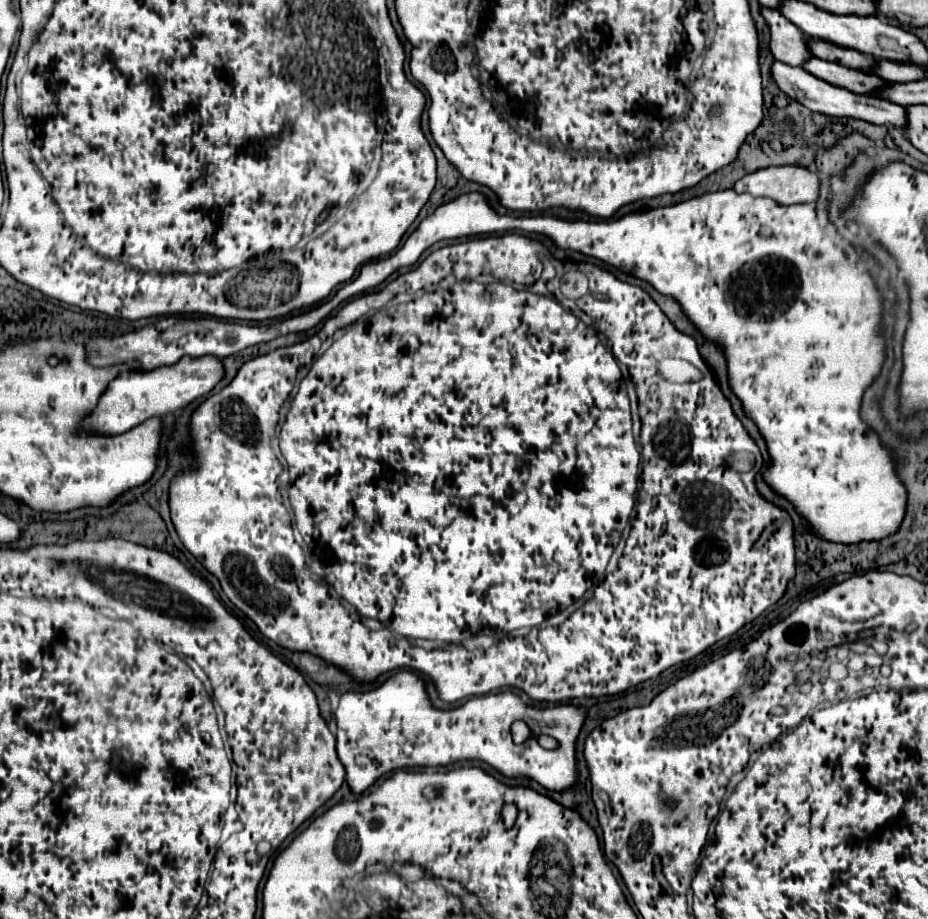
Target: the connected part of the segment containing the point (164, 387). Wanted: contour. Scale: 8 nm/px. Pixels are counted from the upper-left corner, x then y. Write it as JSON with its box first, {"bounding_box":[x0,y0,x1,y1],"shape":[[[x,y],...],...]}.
{"bounding_box":[86,355,226,435],"shape":[[[204,355],[200,359],[182,357],[172,367],[158,367],[152,371],[140,371],[140,373],[122,373],[108,385],[96,409],[86,419],[86,427],[88,429],[92,427],[92,433],[98,431],[104,435],[126,433],[150,417],[168,415],[176,409],[190,405],[198,397],[208,395],[224,377],[224,373],[226,373],[224,363],[214,355],[208,355],[208,357]]]}

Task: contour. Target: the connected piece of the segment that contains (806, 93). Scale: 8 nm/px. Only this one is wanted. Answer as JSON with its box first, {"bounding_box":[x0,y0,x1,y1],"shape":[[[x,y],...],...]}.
{"bounding_box":[772,61,908,129],"shape":[[[776,61],[772,65],[772,77],[788,97],[800,101],[810,111],[830,115],[830,117],[862,119],[862,121],[868,121],[874,125],[892,125],[896,129],[904,129],[908,123],[908,115],[906,115],[906,109],[902,105],[888,103],[884,99],[876,99],[876,97],[868,97],[868,95],[848,95],[848,91],[844,91],[842,87],[824,83],[822,79],[816,79],[812,73],[804,71],[802,67],[788,67],[788,65]]]}

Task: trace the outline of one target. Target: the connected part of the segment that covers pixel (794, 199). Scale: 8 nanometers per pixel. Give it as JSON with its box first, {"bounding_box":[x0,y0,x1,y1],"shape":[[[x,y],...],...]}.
{"bounding_box":[734,165,820,205],"shape":[[[780,165],[758,169],[734,185],[736,191],[754,197],[770,197],[782,205],[812,203],[818,199],[820,175],[814,165]]]}

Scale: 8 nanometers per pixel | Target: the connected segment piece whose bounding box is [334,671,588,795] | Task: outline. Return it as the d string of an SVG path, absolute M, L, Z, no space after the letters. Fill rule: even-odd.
M398 671L390 675L382 685L362 693L342 693L340 703L336 709L336 751L346 769L346 783L352 793L360 795L368 787L376 783L382 775L404 769L404 767L446 767L456 761L484 761L498 773L508 779L530 779L540 783L548 791L566 791L574 787L578 779L576 767L576 739L586 721L586 709L576 705L558 705L558 707L532 707L526 705L516 693L504 691L496 695L472 697L464 705L454 709L436 709L426 693L426 683L422 677L414 675L412 671ZM522 719L526 721L536 735L546 733L560 743L560 751L548 751L542 747L516 747L512 743L510 725L512 721Z

